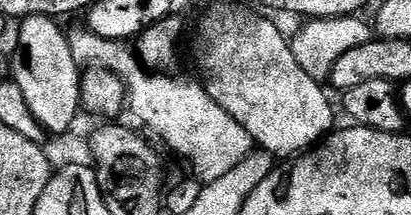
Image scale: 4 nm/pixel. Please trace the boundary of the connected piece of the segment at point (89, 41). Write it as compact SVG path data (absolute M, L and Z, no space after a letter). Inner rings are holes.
M84 25L69 28L67 32L71 56L77 67L82 70L111 71L126 86L128 109L149 130L154 130L171 149L189 165L196 181L204 184L227 176L235 164L243 164L247 156L254 153L253 138L235 121L205 90L200 81L188 82L187 79L169 78L165 72L150 72L139 64L136 51L126 42L111 41L95 36Z

